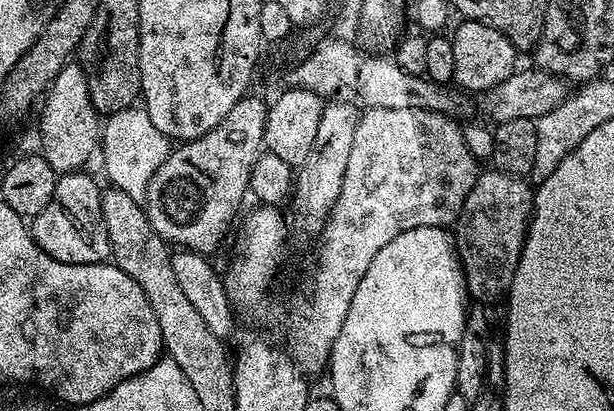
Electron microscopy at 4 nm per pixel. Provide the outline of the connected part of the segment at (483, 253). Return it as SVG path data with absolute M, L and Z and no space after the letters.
M489 170L490 172L483 171L478 177L478 181L472 186L472 190L468 194L468 198L464 202L462 207L462 213L458 215L456 221L456 247L458 249L458 260L462 264L462 273L466 279L466 290L471 301L477 302L483 306L490 306L493 300L498 300L509 293L512 282L514 281L514 275L516 274L516 266L520 262L520 254L522 253L522 247L526 241L526 231L530 225L530 215L534 212L534 188L531 185L526 185L527 181L520 176L510 176L507 172L500 172L497 170Z

